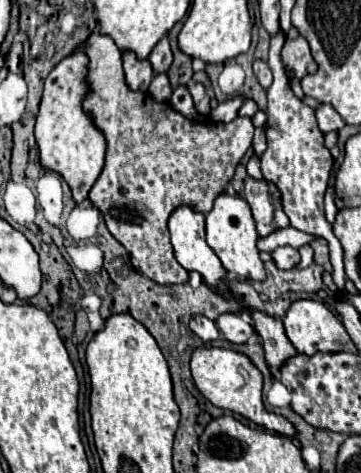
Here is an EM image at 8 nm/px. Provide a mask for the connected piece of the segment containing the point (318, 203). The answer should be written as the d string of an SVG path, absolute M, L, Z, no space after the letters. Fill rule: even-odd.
M284 31L278 33L270 41L270 57L268 67L274 73L274 81L268 89L268 123L266 123L266 143L268 149L262 155L262 175L266 181L274 183L282 195L284 213L290 219L290 225L310 233L320 235L330 245L330 263L332 263L332 279L338 291L344 291L344 251L338 243L338 237L332 233L332 225L324 217L324 195L328 187L328 177L332 169L332 155L324 147L324 135L316 125L314 111L304 105L288 87L288 77L284 73L284 65L280 61L280 49L284 45Z

